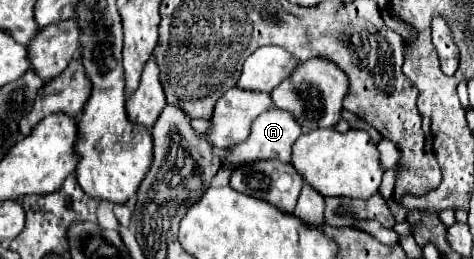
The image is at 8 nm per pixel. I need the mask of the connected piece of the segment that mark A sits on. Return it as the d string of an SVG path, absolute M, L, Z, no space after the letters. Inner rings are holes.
M270 108L252 122L252 134L248 136L248 140L244 140L244 144L236 144L226 150L222 166L234 172L236 168L242 168L244 164L252 164L256 160L280 160L286 164L290 162L292 156L292 144L298 140L300 134L302 134L300 124L290 116L290 112L284 112L280 108Z

